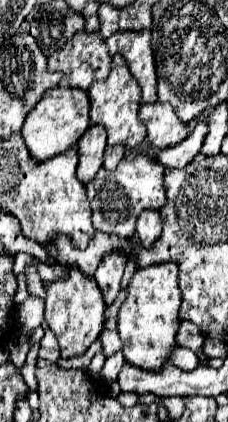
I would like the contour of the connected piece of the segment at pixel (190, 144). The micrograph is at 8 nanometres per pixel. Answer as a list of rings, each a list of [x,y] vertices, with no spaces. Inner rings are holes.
[[[198,122],[186,140],[182,140],[174,148],[162,150],[156,160],[162,162],[162,166],[166,166],[166,168],[182,168],[182,166],[190,164],[194,160],[194,156],[200,152],[204,138],[206,138],[206,124]]]

